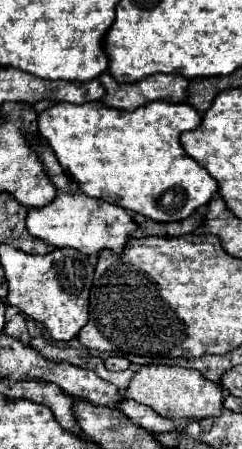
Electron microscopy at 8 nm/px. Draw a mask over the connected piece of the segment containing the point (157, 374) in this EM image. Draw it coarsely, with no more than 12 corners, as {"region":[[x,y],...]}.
{"region":[[143,365],[125,399],[167,419],[223,411],[223,387],[197,369]]}

